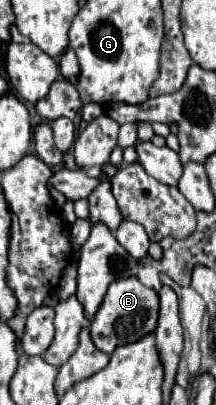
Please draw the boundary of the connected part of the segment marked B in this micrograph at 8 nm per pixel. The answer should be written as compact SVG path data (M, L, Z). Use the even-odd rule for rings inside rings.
M137 277L117 279L109 285L105 301L91 321L91 337L97 349L111 353L119 345L135 343L137 339L143 339L145 335L153 333L157 327L157 319L159 319L157 291L151 287L145 287ZM125 327L127 327L127 339L125 339Z

